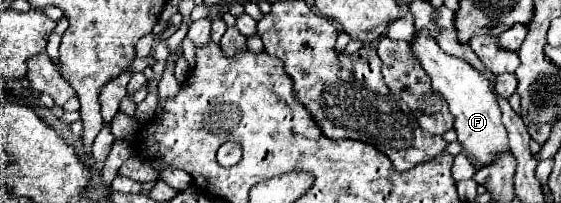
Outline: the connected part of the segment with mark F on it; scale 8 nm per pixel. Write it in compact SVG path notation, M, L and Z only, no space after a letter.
M417 32L417 38L411 42L411 50L423 64L425 72L431 76L433 90L447 100L449 110L455 116L453 130L457 132L457 140L473 160L475 168L489 166L499 154L509 152L509 138L501 122L501 108L491 90L491 80L465 60L445 54L439 46L435 46L435 40L431 40L427 32Z

